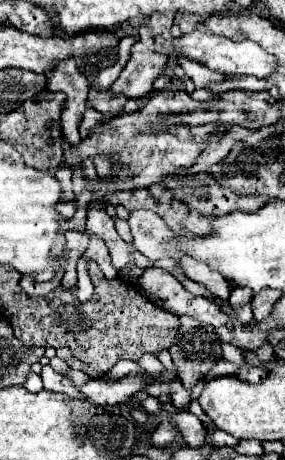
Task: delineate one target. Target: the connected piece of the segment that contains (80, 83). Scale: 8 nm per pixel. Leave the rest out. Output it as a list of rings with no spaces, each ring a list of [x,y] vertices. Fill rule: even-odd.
[[[67,58],[63,62],[57,62],[51,70],[51,78],[47,82],[47,88],[51,92],[63,92],[67,96],[67,108],[61,114],[61,126],[63,126],[63,136],[69,144],[79,144],[81,136],[77,130],[77,124],[83,116],[87,92],[89,92],[89,82],[83,74],[79,74],[75,60]]]

